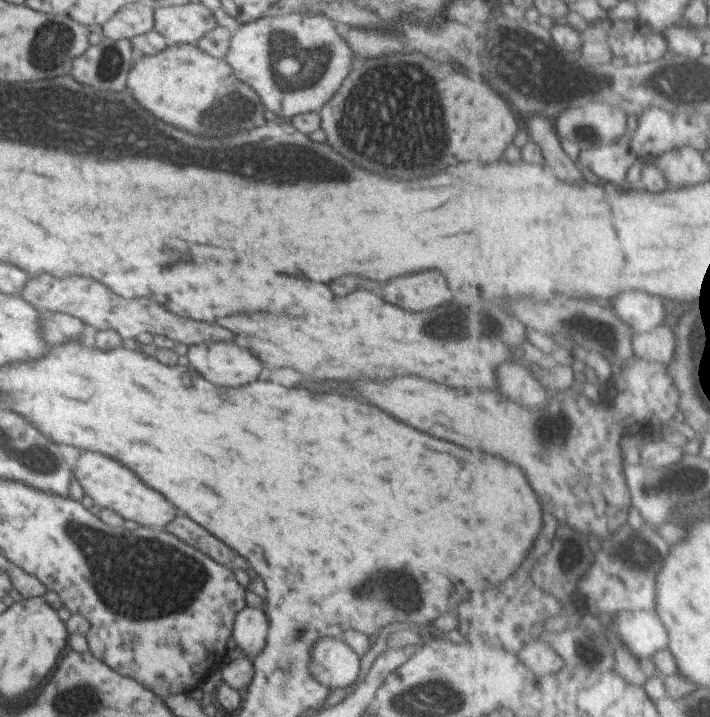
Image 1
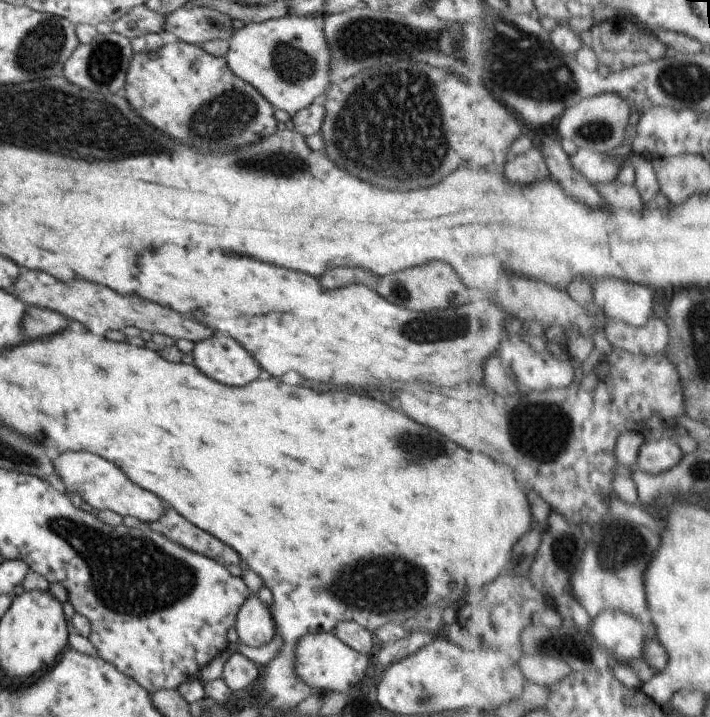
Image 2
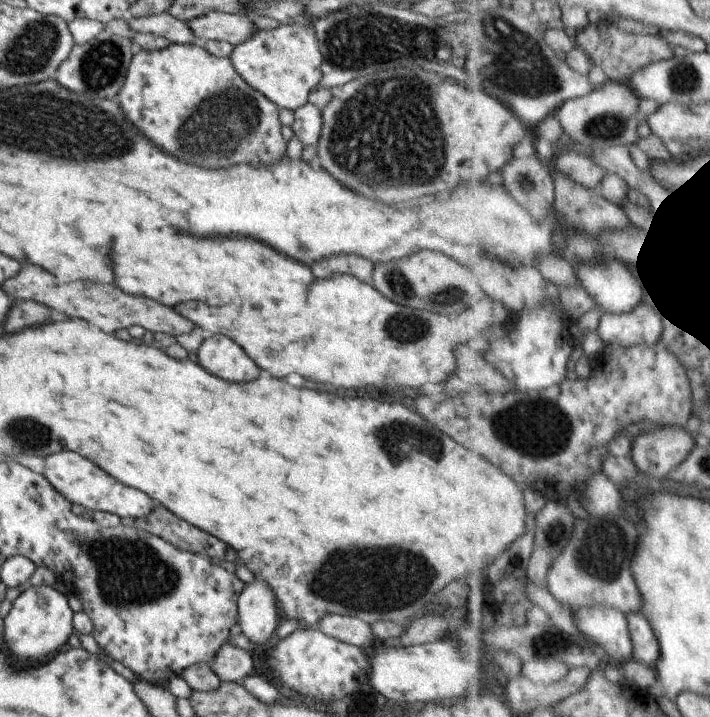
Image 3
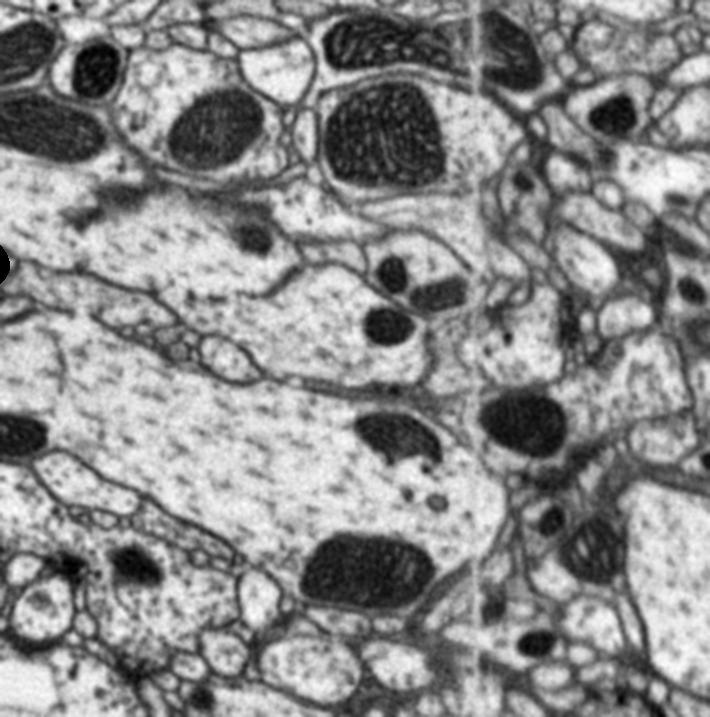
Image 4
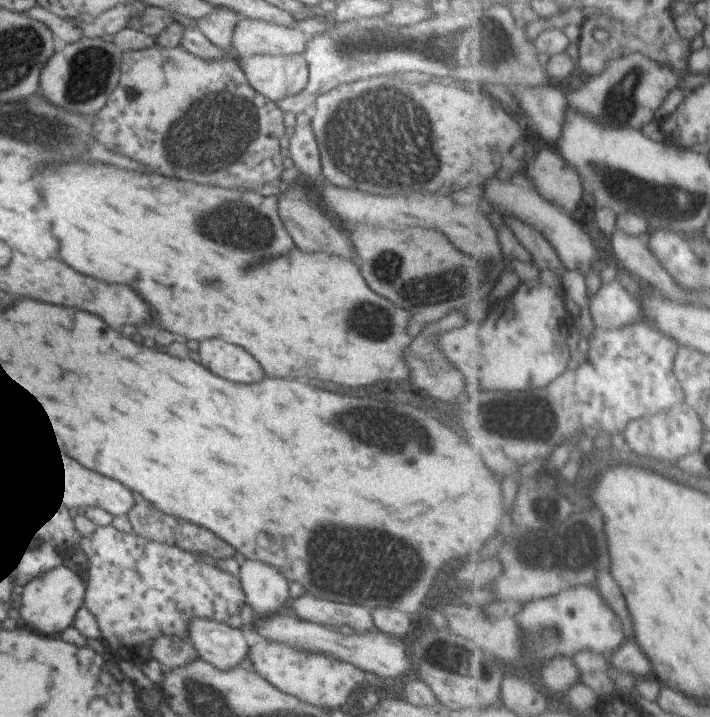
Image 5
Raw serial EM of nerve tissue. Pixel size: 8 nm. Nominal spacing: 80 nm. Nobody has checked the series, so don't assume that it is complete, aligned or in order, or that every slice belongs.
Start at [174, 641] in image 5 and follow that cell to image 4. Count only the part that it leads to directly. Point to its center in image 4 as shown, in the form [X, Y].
[187, 666]

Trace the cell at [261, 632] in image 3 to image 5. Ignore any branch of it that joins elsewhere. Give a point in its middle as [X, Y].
[264, 587]

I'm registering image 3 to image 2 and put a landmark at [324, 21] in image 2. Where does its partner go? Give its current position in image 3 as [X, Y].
[324, 21]

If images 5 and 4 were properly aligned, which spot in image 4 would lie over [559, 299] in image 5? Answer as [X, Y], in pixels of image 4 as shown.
[559, 299]

